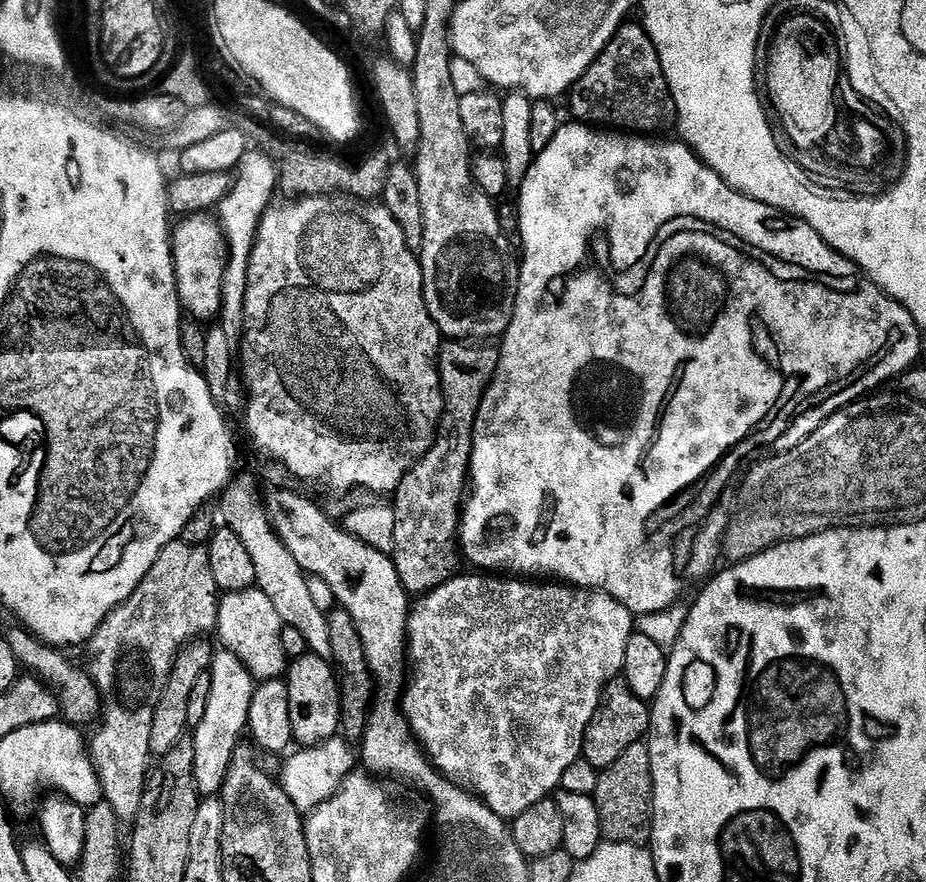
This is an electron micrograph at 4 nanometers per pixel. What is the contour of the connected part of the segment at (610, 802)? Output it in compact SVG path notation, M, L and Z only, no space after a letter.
M643 743L630 746L630 750L622 750L622 758L597 775L594 799L605 841L614 844L632 842L643 828L645 831L649 827L652 775L648 765L648 750Z

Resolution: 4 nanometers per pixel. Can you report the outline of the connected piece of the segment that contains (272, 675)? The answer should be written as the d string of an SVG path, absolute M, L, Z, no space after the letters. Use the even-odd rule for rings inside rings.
M253 586L244 592L230 592L219 597L218 618L216 619L215 635L220 635L223 651L236 656L244 665L245 671L251 674L253 681L281 679L287 673L290 663L285 656L281 644L281 630L286 622L274 610L270 602L260 589Z

